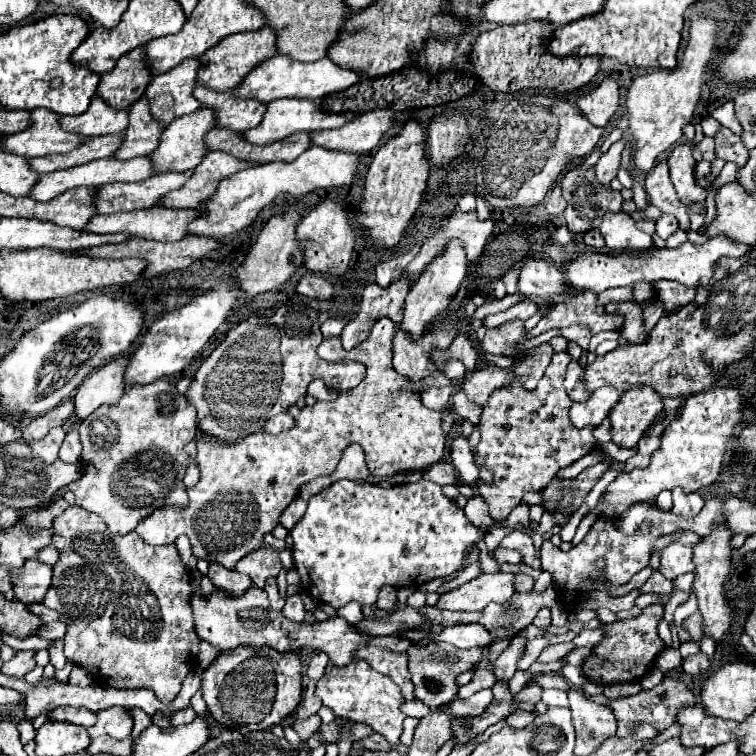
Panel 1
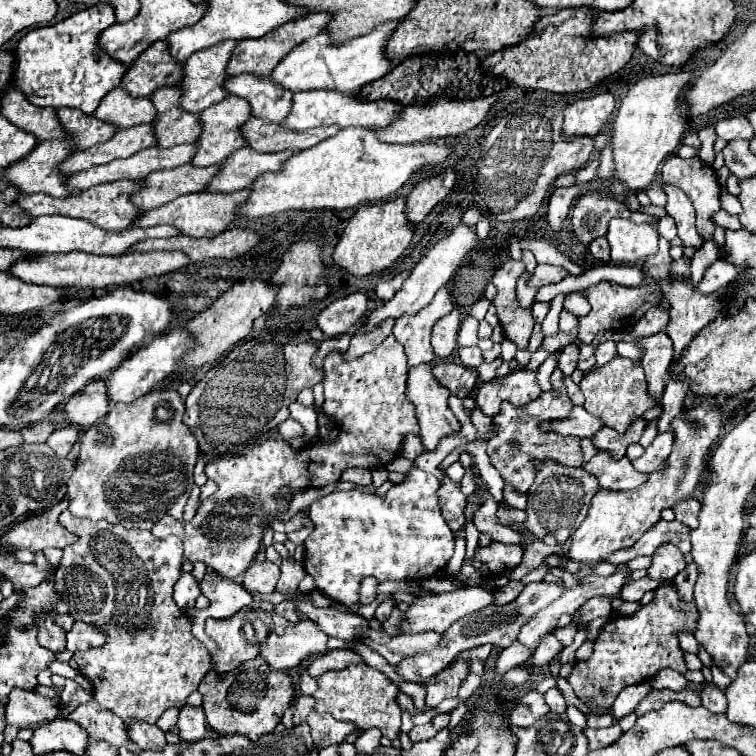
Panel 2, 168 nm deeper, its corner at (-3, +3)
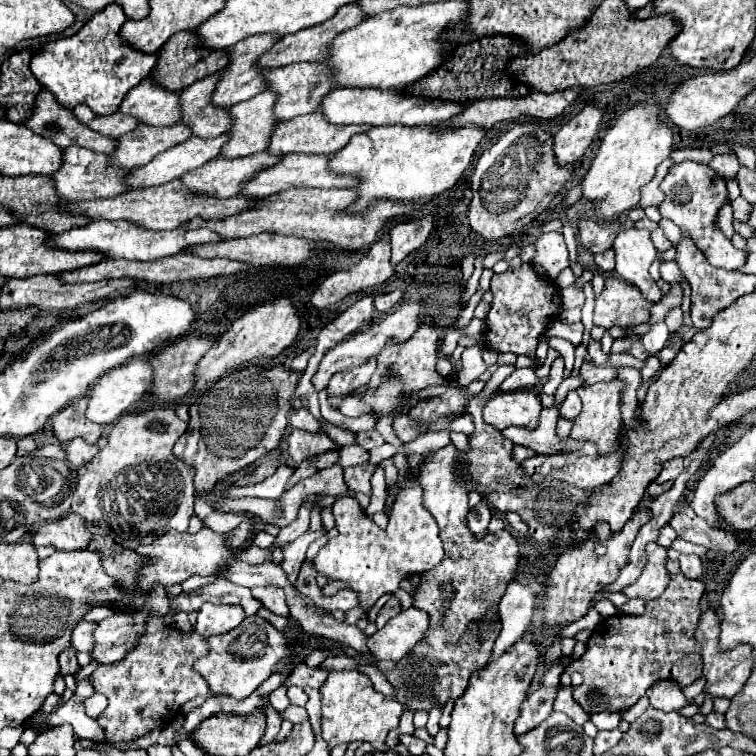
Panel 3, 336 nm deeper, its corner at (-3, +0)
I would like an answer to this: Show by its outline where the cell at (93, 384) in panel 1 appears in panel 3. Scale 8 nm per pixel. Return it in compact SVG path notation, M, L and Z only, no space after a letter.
M87 397L73 401L71 405L61 409L59 413L55 413L53 431L59 441L69 441L73 437L81 437L87 443L95 443L101 437L103 427L89 421L85 417L85 409L87 409Z

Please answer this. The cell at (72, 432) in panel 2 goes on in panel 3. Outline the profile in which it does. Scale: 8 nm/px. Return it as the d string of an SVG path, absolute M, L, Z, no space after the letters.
M75 437L75 441L65 441L63 447L65 447L65 453L67 453L67 461L73 467L79 467L79 465L91 461L91 457L99 451L97 445L85 443L81 437Z

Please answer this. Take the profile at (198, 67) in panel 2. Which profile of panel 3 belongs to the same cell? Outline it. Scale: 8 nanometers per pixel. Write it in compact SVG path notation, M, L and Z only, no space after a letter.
M253 35L253 37L247 37L237 45L237 49L229 49L227 57L229 57L229 63L227 63L227 69L221 69L221 77L215 85L215 91L211 95L211 103L215 107L231 107L239 101L245 101L253 95L257 95L259 91L265 91L265 83L263 83L263 71L255 67L255 61L259 55L263 55L265 51L269 51L273 47L273 43L277 41L279 37L277 35Z

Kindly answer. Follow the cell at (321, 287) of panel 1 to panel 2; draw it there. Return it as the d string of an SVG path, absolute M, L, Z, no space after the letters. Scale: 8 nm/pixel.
M355 292L331 302L325 310L321 310L317 324L325 338L335 338L353 330L353 326L367 316L367 310L367 296L363 292Z

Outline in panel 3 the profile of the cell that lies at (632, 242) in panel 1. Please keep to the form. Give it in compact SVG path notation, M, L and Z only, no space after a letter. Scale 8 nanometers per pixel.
M623 229L613 241L615 251L615 271L627 283L633 283L649 301L661 299L661 289L649 275L649 265L657 257L657 249L651 241L651 231L647 229Z

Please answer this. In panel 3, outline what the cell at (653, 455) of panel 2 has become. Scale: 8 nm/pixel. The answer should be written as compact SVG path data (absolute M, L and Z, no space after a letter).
M675 457L675 459L671 459L671 461L663 467L663 471L659 473L659 477L657 477L655 481L657 481L657 483L673 481L673 479L677 479L677 475L681 475L681 471L683 471L683 459Z

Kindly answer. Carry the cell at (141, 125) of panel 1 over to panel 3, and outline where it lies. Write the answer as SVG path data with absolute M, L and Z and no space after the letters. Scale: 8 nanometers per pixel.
M209 75L179 93L181 123L191 129L193 137L219 137L231 127L227 109L219 109L209 103L211 93L215 89L215 81L217 77Z

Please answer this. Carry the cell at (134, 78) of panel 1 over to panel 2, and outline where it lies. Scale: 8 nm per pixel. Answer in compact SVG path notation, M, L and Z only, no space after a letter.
M159 40L155 44L151 44L141 58L135 60L135 64L129 66L121 86L131 94L131 96L151 96L157 88L163 86L177 86L183 78L183 62L177 62L171 54L169 54L169 44L167 40Z

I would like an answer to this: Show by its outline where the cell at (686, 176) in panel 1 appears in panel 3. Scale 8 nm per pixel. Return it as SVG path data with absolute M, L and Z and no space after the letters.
M681 161L673 165L665 179L661 181L661 191L665 193L665 201L659 205L661 215L671 219L677 227L681 227L681 231L687 231L693 237L695 245L703 251L707 261L711 261L711 265L737 271L747 261L747 253L735 249L731 245L731 239L727 239L715 227L717 211L721 209L723 203L729 201L729 197L725 189L725 179L717 175L709 165L699 165L693 161Z

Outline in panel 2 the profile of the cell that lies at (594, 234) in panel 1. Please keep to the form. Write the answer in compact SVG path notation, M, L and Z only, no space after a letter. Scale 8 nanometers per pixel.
M595 238L595 242L591 242L589 250L591 250L591 254L595 256L595 260L605 262L605 264L611 262L611 258L609 258L609 242L607 242L607 238Z

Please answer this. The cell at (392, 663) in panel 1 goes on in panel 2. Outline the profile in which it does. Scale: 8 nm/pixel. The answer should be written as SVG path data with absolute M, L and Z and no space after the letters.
M341 648L341 650L331 650L331 652L327 652L327 654L321 654L321 656L317 656L309 666L307 666L307 674L311 676L311 678L319 678L321 674L325 674L325 672L329 672L329 670L343 670L343 668L347 668L349 664L361 664L363 660L355 654L355 652L351 652L351 650L345 650L345 648Z

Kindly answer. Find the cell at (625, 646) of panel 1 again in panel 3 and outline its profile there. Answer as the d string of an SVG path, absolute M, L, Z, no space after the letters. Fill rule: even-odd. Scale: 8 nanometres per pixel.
M667 561L667 569L671 571L671 581L667 589L657 599L645 603L643 615L619 613L603 619L593 629L587 641L585 655L565 667L561 675L561 685L571 685L573 673L579 673L583 677L583 683L575 687L573 697L589 715L603 711L621 713L633 707L659 679L675 679L685 687L701 677L695 627L701 613L699 601L703 597L705 583L703 579L687 579L679 569L679 561ZM591 689L601 689L605 699L599 703L589 703L587 693Z

